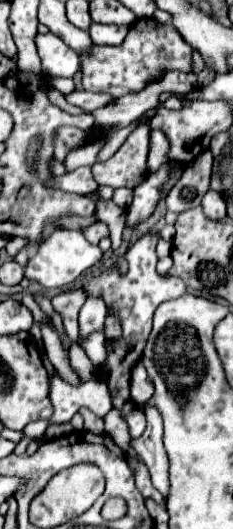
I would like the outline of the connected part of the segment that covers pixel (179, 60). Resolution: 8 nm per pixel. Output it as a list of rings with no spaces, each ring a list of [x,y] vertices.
[[[138,19],[122,45],[118,47],[92,47],[94,51],[82,57],[82,85],[92,93],[110,93],[114,97],[122,97],[126,93],[142,91],[150,81],[158,79],[168,71],[184,71],[192,69],[192,47],[174,31],[172,25],[158,23],[156,19]]]

